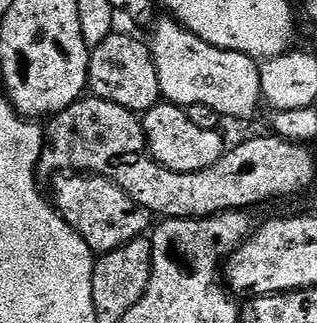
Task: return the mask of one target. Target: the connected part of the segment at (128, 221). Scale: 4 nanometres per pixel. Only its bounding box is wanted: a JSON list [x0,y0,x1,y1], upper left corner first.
[52,174,155,254]

